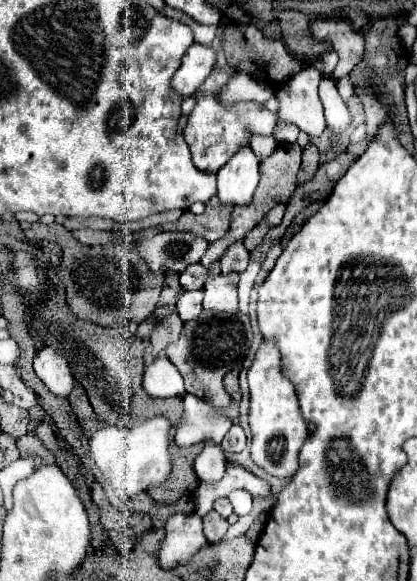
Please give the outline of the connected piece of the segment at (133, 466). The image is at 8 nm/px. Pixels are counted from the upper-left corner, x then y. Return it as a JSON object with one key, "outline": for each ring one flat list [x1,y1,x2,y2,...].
{"outline":[[151,418,133,428,103,426,89,440,91,458,99,472,109,478,115,494,121,500,131,500,139,492,147,492,153,486,161,486,171,474,169,434,173,424,167,418]]}

